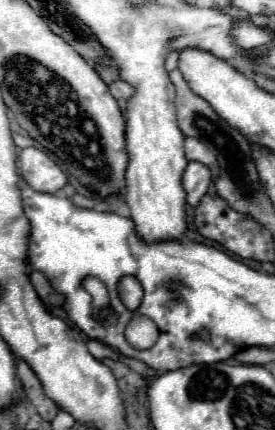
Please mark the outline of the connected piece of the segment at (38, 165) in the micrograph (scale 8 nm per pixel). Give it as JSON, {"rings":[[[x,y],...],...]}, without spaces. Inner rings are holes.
{"rings":[[[22,148],[18,174],[36,192],[58,192],[66,184],[64,172],[38,148]]]}

